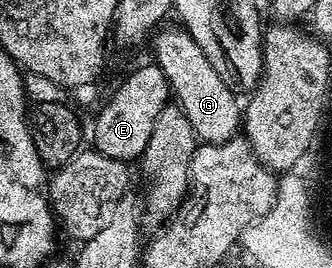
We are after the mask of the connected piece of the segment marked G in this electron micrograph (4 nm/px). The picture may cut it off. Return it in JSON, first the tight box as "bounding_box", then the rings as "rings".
{"bounding_box":[152,26,242,143],"rings":[[[161,26],[155,32],[156,40],[152,43],[152,51],[156,54],[154,62],[162,69],[162,73],[166,73],[168,86],[175,102],[186,113],[186,121],[190,121],[200,143],[225,143],[228,139],[237,138],[242,127],[242,103],[236,100],[237,92],[228,87],[226,81],[222,81],[218,69],[214,69],[214,65],[210,65],[210,57],[206,57],[206,53],[202,53],[198,41],[194,41],[194,37],[190,37],[190,33],[184,30],[183,26],[175,26]]]}

